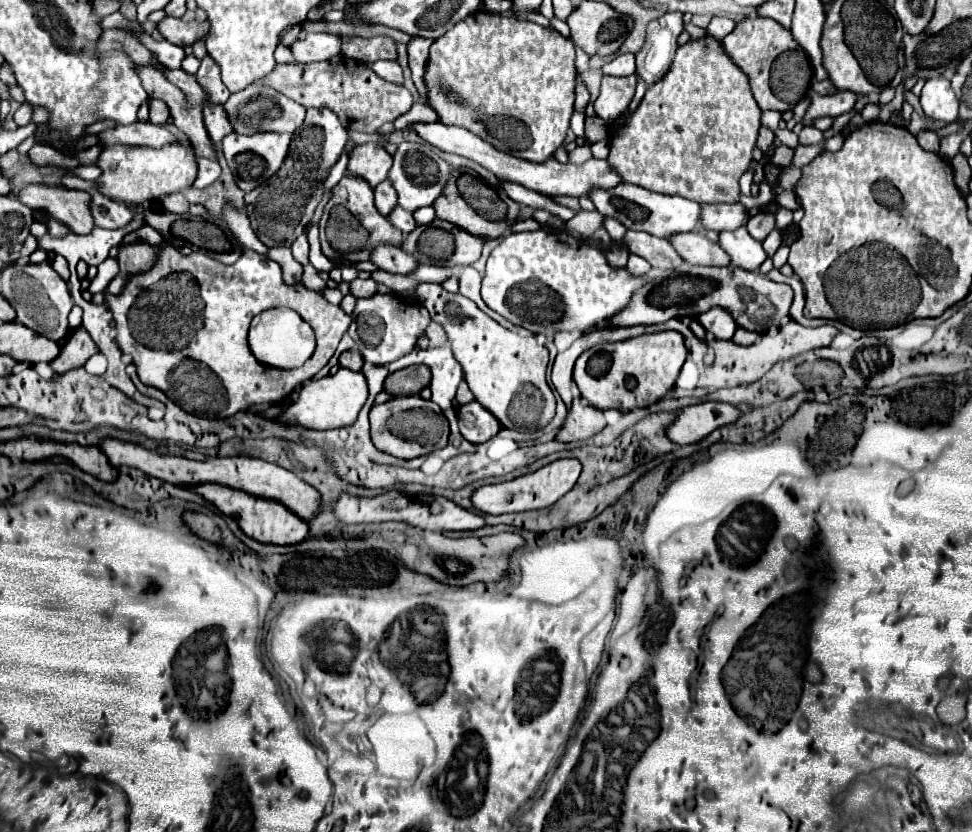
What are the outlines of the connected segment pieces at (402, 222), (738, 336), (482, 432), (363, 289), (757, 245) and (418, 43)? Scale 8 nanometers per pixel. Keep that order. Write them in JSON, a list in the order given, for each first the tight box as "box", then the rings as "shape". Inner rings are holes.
[{"box":[387,206,415,234],"shape":[[[395,206],[395,208],[393,208],[393,212],[387,216],[387,220],[389,220],[395,228],[403,230],[403,234],[409,234],[409,232],[415,228],[413,214],[411,214],[411,212],[407,212],[407,210],[403,210],[403,208],[399,208],[399,206]]]},{"box":[733,328,761,344],"shape":[[[737,328],[737,332],[735,332],[733,340],[735,340],[737,344],[753,344],[759,336],[761,336],[759,332],[747,332],[745,328]]]},{"box":[457,400,501,444],"shape":[[[475,400],[459,406],[457,416],[459,416],[461,426],[463,426],[461,434],[473,444],[487,442],[489,438],[493,438],[501,430],[499,420]]]},{"box":[351,278,377,298],"shape":[[[355,278],[351,284],[351,294],[355,298],[367,298],[367,296],[373,296],[377,292],[377,284],[369,278],[369,280],[361,280],[361,278]]]},{"box":[719,226,767,270],"shape":[[[745,226],[719,234],[719,246],[729,254],[731,264],[743,270],[755,270],[767,258],[759,240],[751,238]]]},{"box":[407,36,433,98],"shape":[[[413,36],[411,42],[407,44],[407,54],[409,54],[409,68],[413,72],[413,82],[419,90],[419,94],[425,98],[425,84],[423,84],[423,72],[425,72],[425,62],[427,62],[427,52],[429,46],[433,44],[431,38],[421,38]]]}]

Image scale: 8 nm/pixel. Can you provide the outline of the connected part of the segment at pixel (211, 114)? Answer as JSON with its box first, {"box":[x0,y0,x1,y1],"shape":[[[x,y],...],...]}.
{"box":[203,104,233,146],"shape":[[[223,104],[205,106],[203,108],[203,118],[205,118],[205,128],[207,128],[207,132],[209,132],[215,146],[219,146],[223,136],[227,136],[227,132],[233,130]]]}

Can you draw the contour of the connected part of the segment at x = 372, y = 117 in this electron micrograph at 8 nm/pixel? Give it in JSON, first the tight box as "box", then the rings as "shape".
{"box":[261,56,413,134],"shape":[[[347,56],[311,64],[275,64],[275,68],[261,78],[263,86],[275,88],[305,108],[331,108],[343,128],[375,134],[385,122],[393,122],[413,106],[407,88],[379,78],[367,64]]]}

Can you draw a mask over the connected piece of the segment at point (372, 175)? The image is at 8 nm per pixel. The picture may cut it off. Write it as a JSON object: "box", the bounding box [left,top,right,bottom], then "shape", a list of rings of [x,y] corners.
{"box":[347,142,391,188],"shape":[[[367,142],[351,148],[347,172],[365,178],[371,184],[371,188],[375,188],[387,178],[391,162],[391,154],[381,144]]]}

